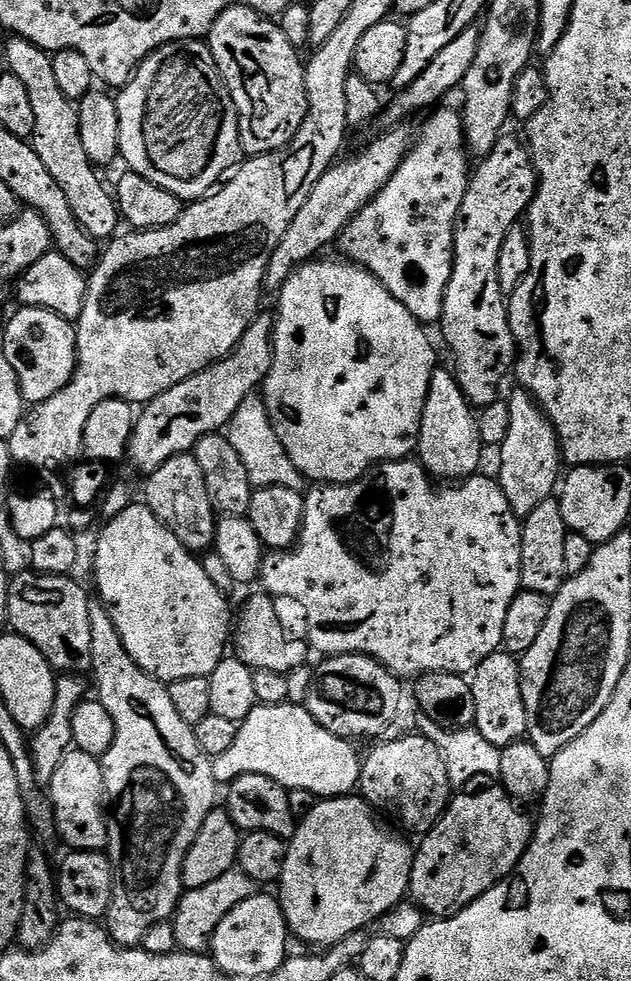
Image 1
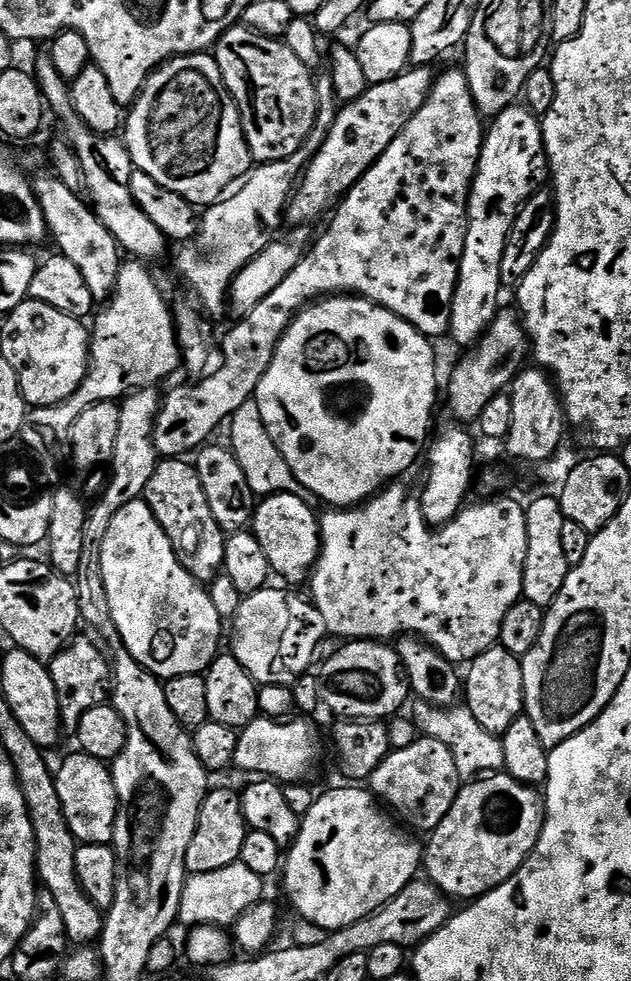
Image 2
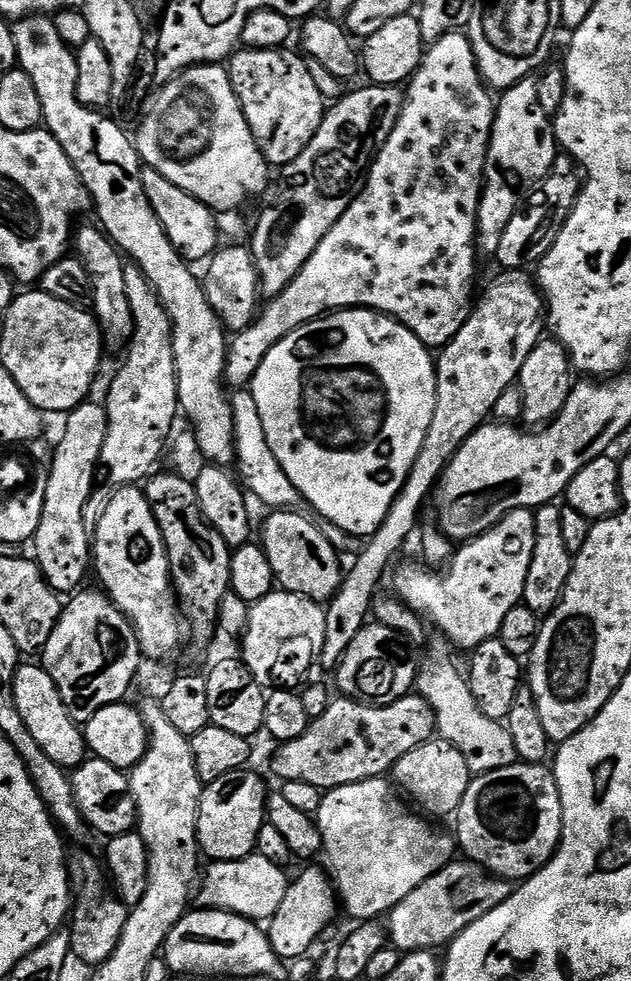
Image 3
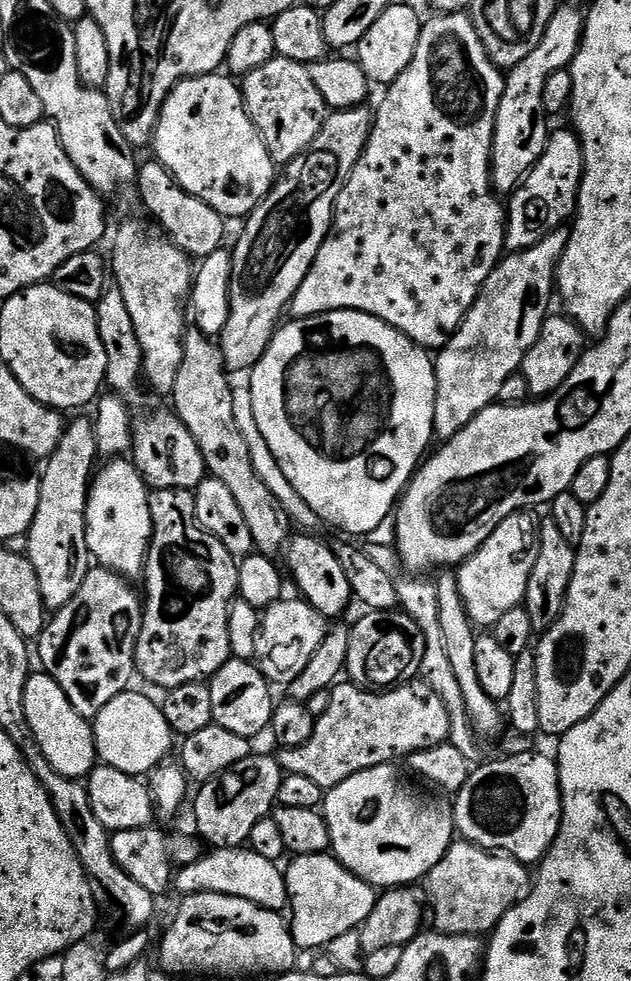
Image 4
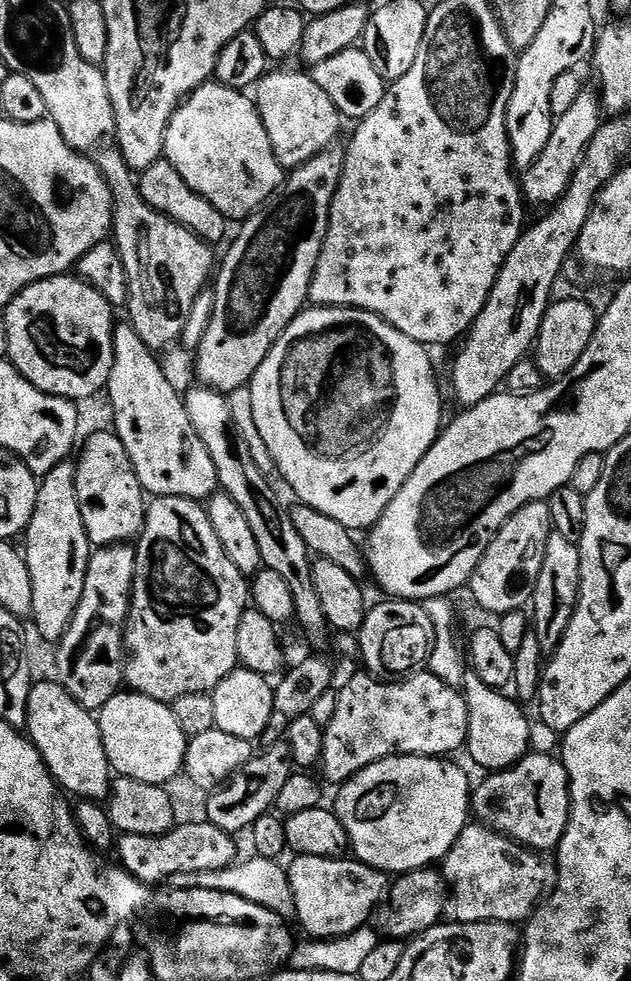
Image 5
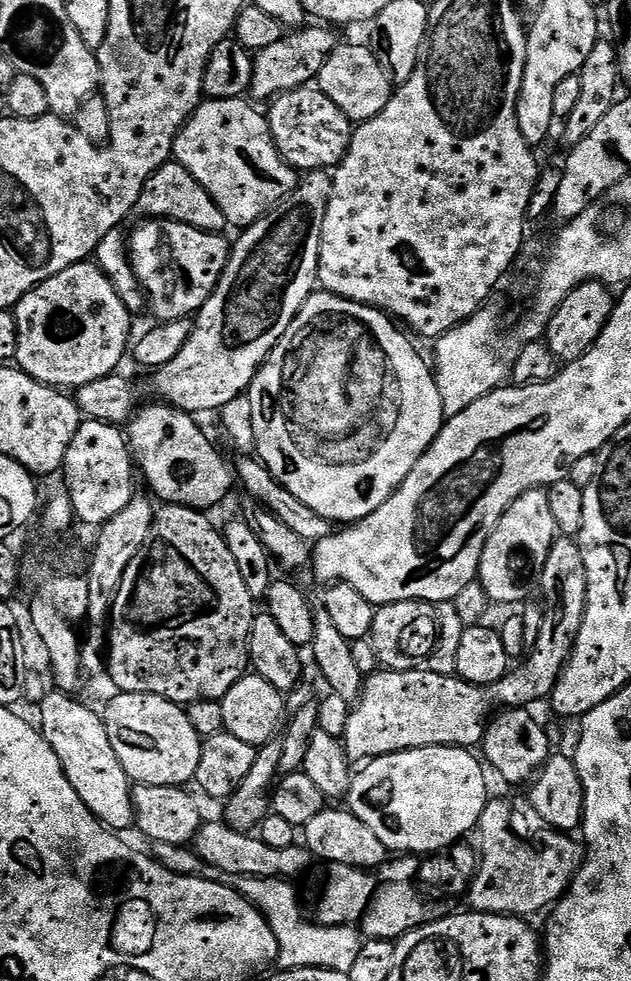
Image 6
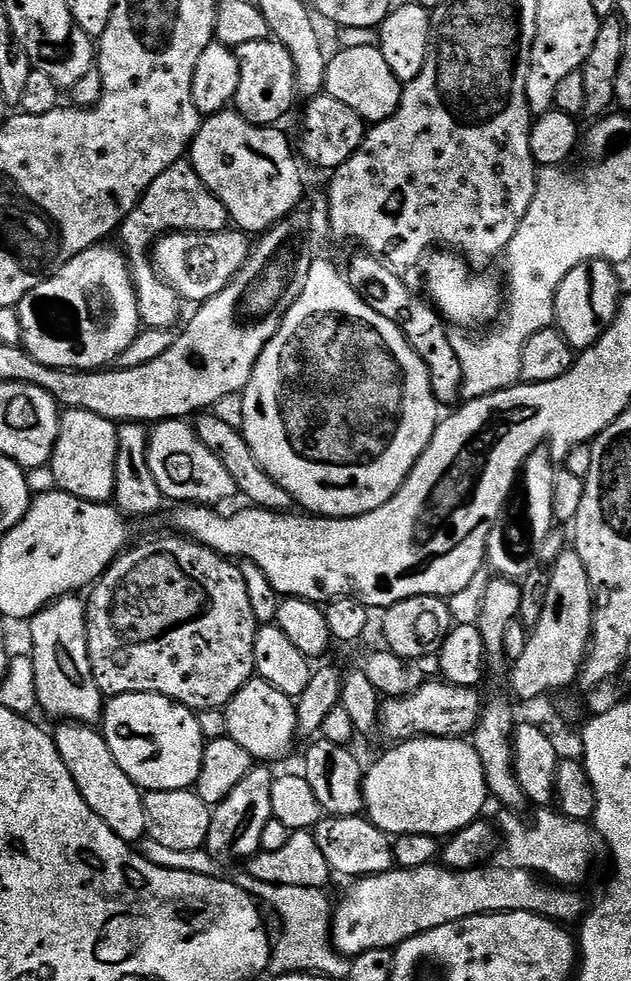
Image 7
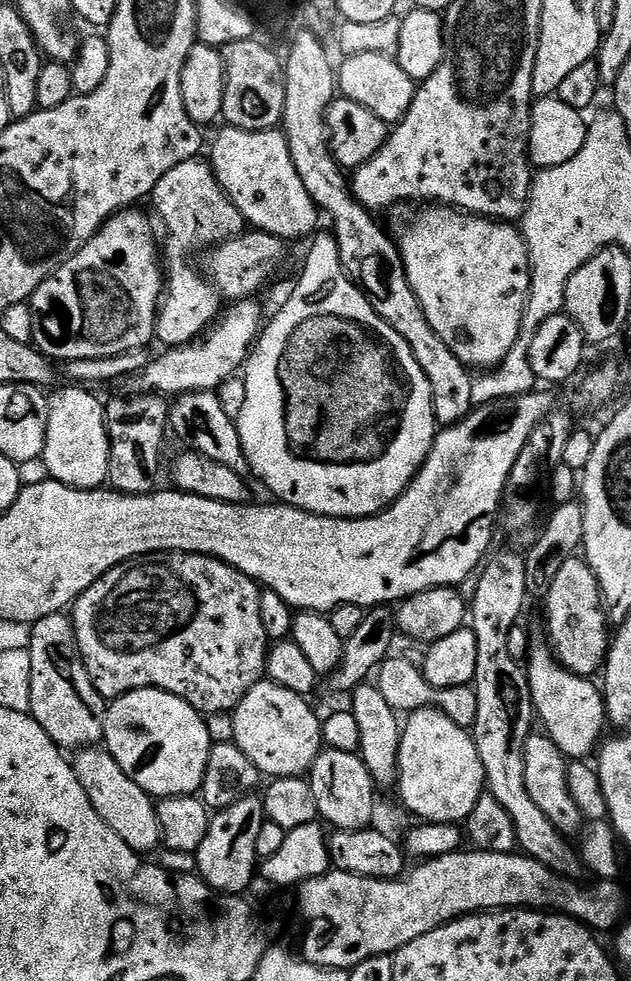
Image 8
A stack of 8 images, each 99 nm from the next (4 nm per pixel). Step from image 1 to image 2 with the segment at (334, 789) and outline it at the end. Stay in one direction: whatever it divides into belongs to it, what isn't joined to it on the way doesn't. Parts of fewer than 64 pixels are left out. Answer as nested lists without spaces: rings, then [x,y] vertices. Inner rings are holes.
[[[258,716],[252,720],[247,727],[241,729],[233,765],[237,769],[256,772],[252,774],[275,779],[284,784],[305,781],[320,756],[320,734],[308,721],[311,719],[296,719],[276,721]]]

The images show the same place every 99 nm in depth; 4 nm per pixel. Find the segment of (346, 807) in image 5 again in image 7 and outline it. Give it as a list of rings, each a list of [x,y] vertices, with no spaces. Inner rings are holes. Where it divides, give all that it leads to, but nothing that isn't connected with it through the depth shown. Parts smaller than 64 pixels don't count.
[[[417,736],[415,740],[405,740],[392,746],[385,756],[380,756],[364,773],[364,812],[367,819],[372,821],[374,826],[378,826],[383,832],[388,833],[389,837],[395,838],[406,834],[422,834],[423,836],[434,836],[437,838],[447,838],[454,832],[460,832],[467,824],[473,824],[481,815],[484,803],[489,803],[488,787],[486,778],[482,774],[482,762],[478,754],[473,750],[471,743],[467,739],[442,738],[441,736]]]

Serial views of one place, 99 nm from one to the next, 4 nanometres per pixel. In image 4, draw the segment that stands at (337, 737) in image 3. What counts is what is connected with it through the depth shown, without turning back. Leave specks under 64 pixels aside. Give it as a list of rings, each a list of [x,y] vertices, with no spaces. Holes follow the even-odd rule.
[[[340,682],[331,689],[332,697],[321,716],[316,717],[314,734],[300,748],[286,748],[279,753],[280,767],[288,774],[302,774],[302,778],[311,778],[325,790],[346,782],[362,770],[382,766],[407,758],[413,752],[430,750],[445,743],[450,736],[450,718],[442,698],[430,690],[423,682],[409,682],[384,691],[369,690],[367,687],[355,688],[352,684]]]

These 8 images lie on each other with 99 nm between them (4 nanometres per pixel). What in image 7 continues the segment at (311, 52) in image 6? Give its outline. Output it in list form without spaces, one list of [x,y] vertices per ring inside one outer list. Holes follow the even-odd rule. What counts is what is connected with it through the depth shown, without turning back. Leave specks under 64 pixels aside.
[[[269,38],[262,42],[246,42],[246,46],[238,46],[234,51],[238,58],[238,70],[242,70],[234,111],[251,124],[279,125],[279,120],[291,110],[292,103],[298,100],[296,67],[294,58],[290,58],[290,50],[286,50],[286,46],[274,38]]]

